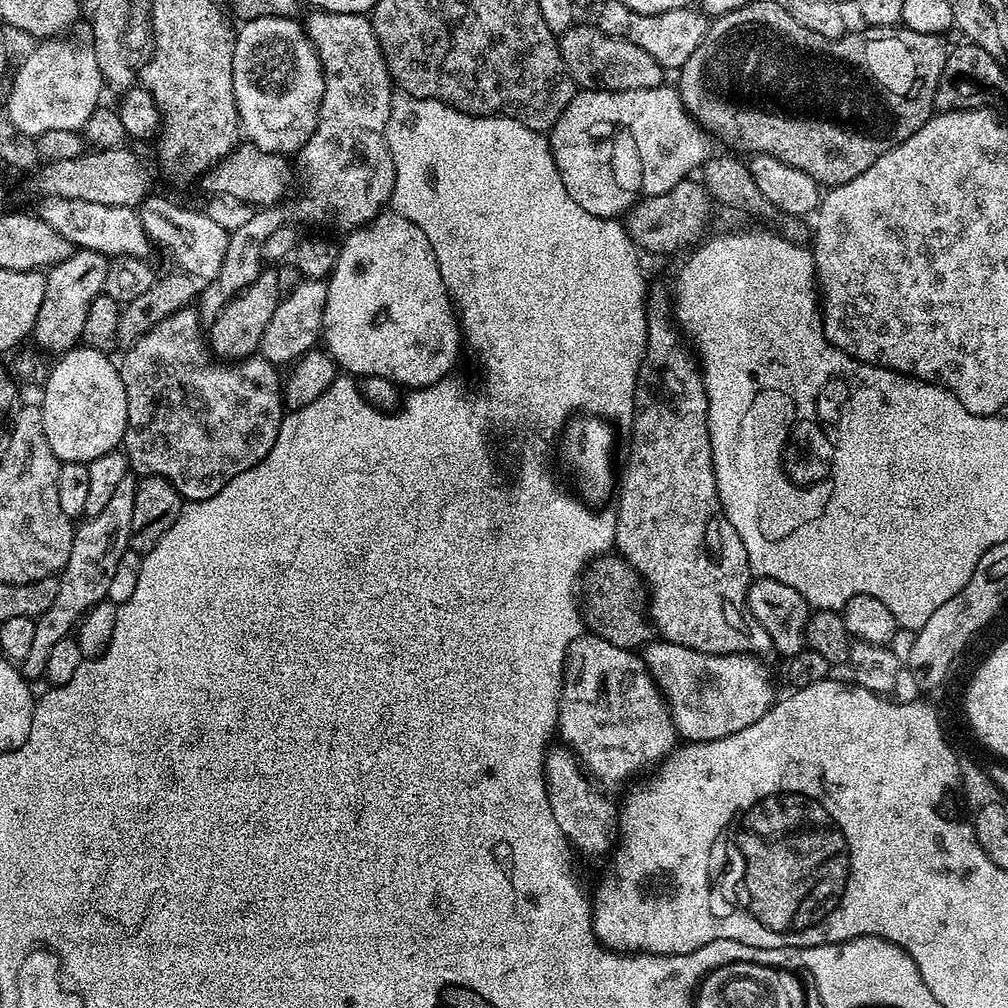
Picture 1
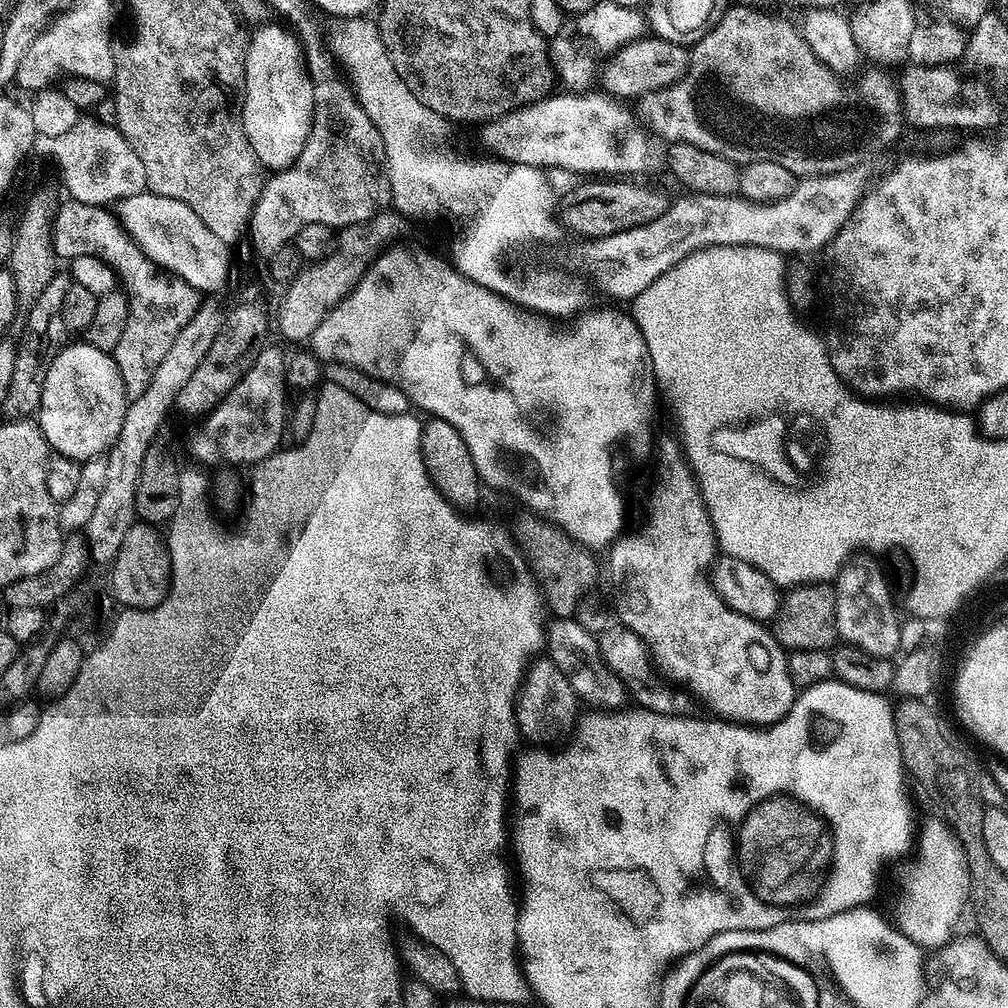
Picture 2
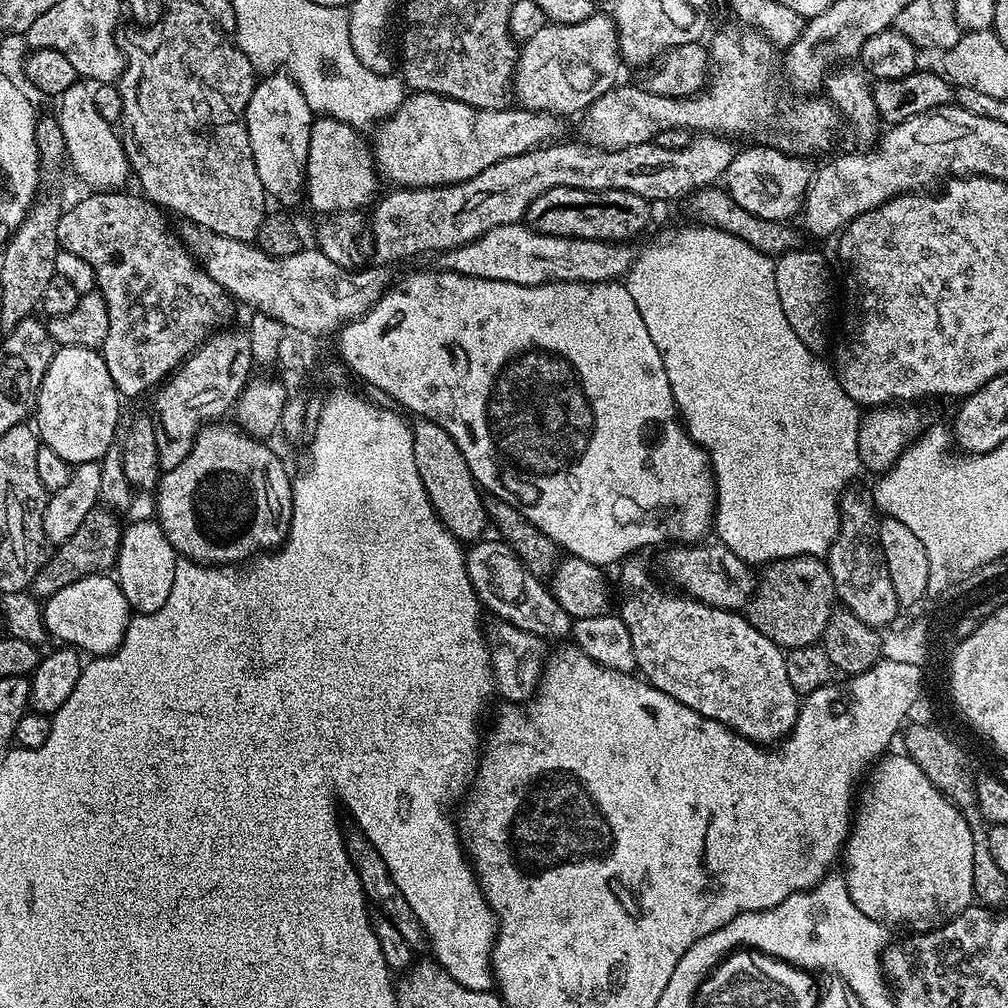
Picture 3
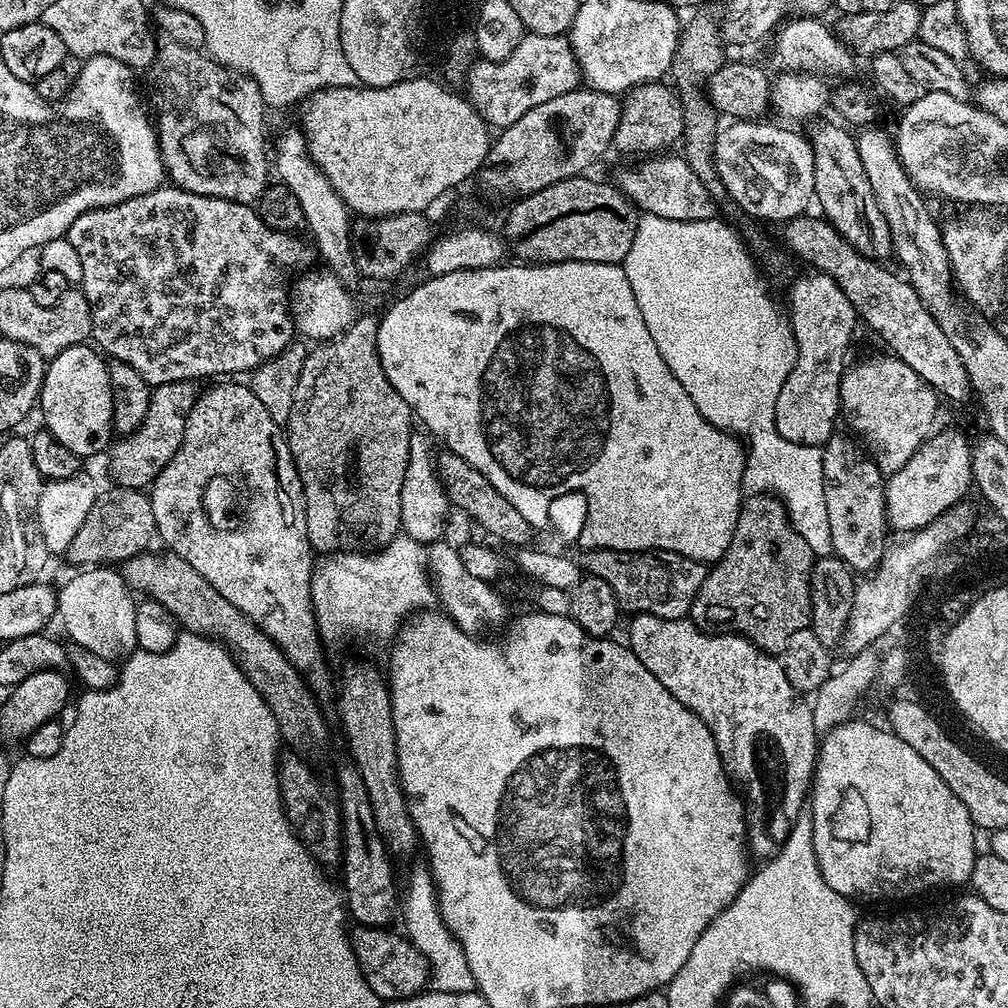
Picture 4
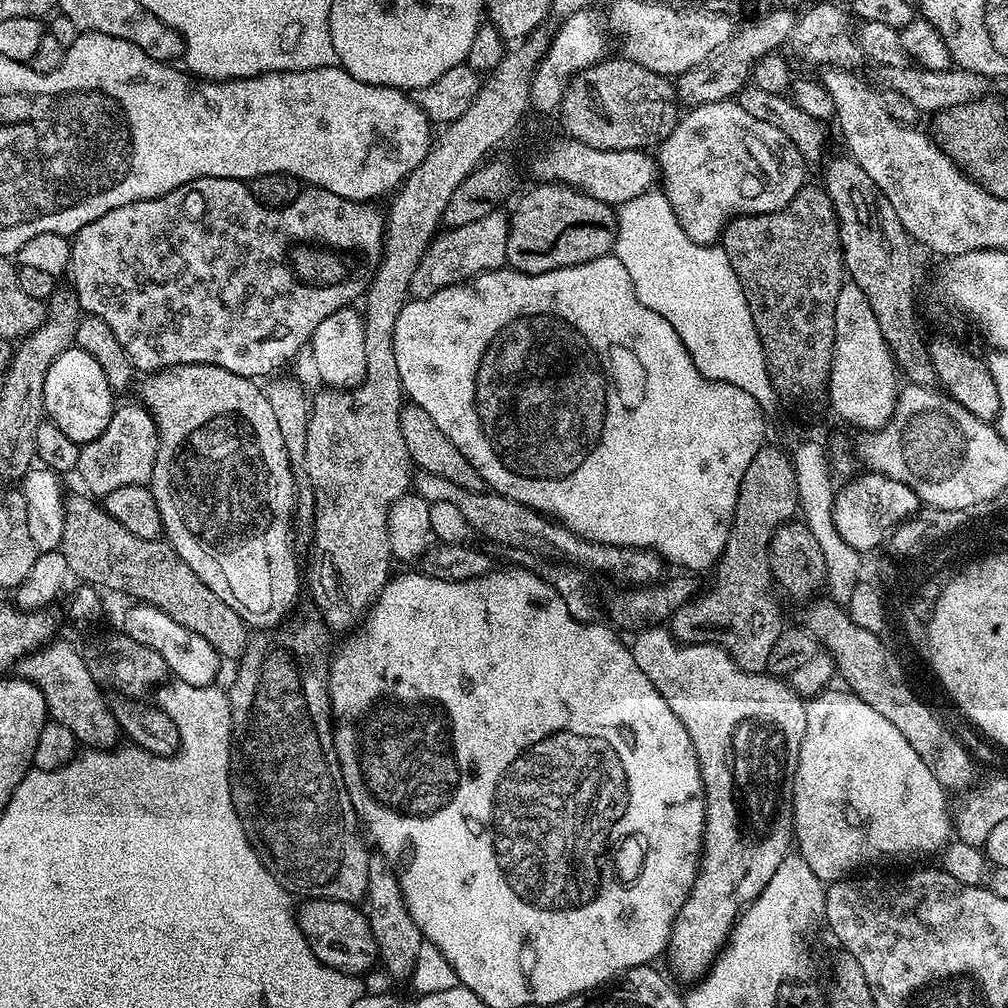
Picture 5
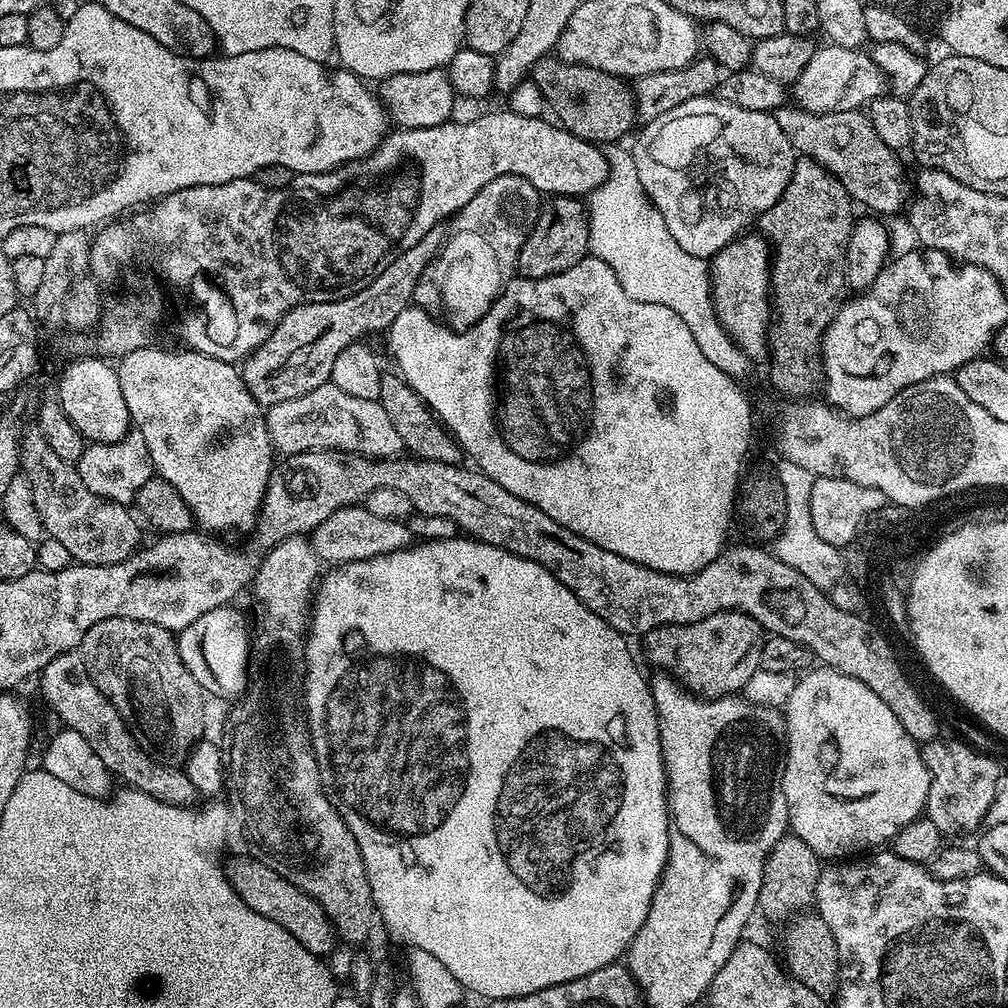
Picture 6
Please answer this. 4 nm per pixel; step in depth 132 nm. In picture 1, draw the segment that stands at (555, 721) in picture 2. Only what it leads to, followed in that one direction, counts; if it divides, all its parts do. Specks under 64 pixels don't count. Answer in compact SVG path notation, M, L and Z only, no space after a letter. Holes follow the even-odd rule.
M567 746L559 747L549 747L544 758L544 781L548 787L554 822L558 822L558 830L562 830L565 841L575 851L577 848L588 856L607 857L614 848L614 829L618 824L617 809L614 804L612 808L611 802L602 793L596 792L597 785L582 769L575 752Z

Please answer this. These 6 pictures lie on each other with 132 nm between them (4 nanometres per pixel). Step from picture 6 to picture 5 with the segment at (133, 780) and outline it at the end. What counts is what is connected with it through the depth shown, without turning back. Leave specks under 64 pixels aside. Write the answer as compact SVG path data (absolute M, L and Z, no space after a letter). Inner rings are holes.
M53 639L47 646L18 661L14 665L15 675L42 690L49 717L67 726L85 749L117 747L122 740L120 726L115 721L105 693L100 693L101 685L88 669L85 653L81 649L79 652L70 641L60 639Z

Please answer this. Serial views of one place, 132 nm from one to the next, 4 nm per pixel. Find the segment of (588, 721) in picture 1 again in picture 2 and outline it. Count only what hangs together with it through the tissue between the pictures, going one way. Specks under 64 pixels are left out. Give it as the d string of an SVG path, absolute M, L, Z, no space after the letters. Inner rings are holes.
M556 618L553 624L546 628L546 656L551 663L562 670L562 674L576 691L577 697L588 704L593 704L596 710L620 710L625 707L626 689L618 674L610 670L610 666L600 652L600 641L595 635L584 629L579 619Z

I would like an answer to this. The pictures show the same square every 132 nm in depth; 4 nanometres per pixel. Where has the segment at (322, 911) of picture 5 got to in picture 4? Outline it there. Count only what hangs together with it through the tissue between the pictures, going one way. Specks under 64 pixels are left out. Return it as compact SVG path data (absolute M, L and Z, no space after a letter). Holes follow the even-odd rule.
M357 927L351 933L352 949L364 975L364 981L374 990L377 1000L405 1000L425 991L430 980L430 969L424 955L417 945L408 939L407 935L396 932L388 933L387 927L365 928Z

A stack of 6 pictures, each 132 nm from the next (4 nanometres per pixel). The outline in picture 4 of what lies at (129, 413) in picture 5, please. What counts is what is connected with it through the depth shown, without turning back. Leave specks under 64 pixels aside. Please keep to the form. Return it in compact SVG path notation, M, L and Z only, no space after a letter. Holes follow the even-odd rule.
M190 380L166 382L153 387L150 398L150 410L138 426L128 436L121 436L111 445L112 457L108 460L108 468L117 485L121 488L147 489L158 478L158 474L178 454L178 446L182 446L182 438L190 410L198 395L197 385Z

